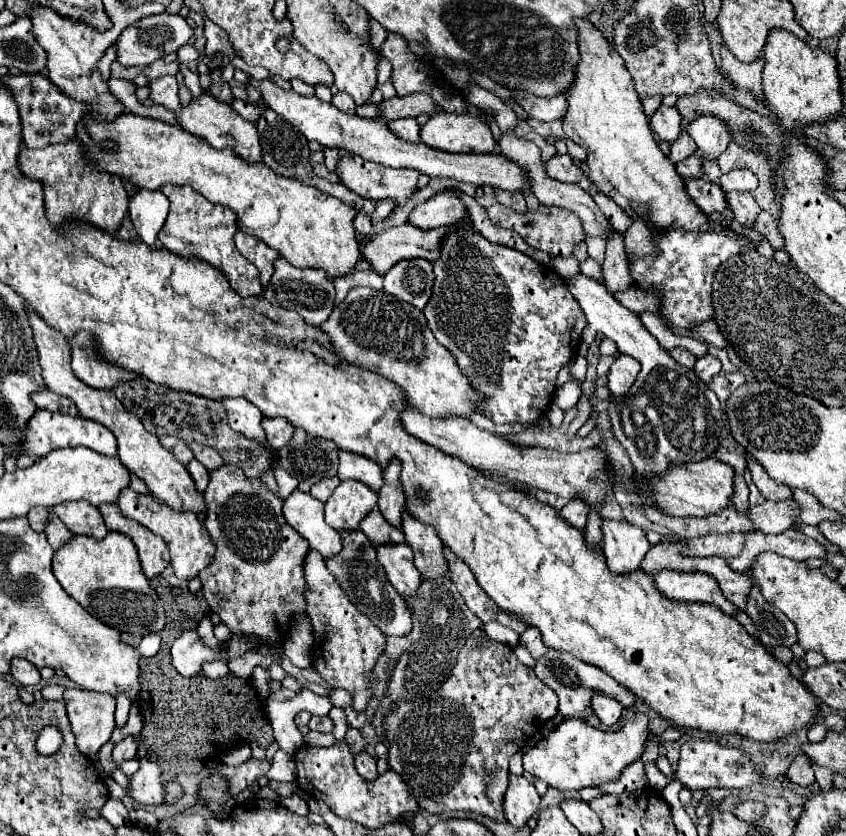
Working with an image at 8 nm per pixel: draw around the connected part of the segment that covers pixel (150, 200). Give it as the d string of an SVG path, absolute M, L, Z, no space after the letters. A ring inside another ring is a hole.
M136 190L136 194L130 198L128 202L128 212L130 212L130 220L140 236L142 242L154 246L158 232L162 230L164 222L166 222L166 214L168 214L168 198L156 190Z

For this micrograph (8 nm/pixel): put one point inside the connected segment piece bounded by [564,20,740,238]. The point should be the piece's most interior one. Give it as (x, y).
(605, 116)

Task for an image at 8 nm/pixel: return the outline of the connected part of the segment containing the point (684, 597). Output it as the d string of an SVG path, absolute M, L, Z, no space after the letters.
M662 570L654 576L654 584L660 594L668 600L676 602L700 602L700 604L714 604L726 614L736 614L736 606L728 602L718 588L718 582L708 574L698 572L670 572Z

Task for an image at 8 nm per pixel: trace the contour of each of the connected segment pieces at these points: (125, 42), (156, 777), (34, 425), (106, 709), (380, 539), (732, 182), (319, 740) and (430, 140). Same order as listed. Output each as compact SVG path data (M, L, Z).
M156 14L142 18L140 22L128 26L118 38L118 62L122 66L148 66L170 52L176 52L180 46L188 44L194 36L194 28L180 16L180 14Z
M140 746L137 753L140 757L140 770L130 778L130 788L120 788L112 778L106 778L110 798L122 800L124 796L134 798L140 804L162 804L164 784L160 780L160 768L154 762L146 760L146 747Z
M36 410L36 414L28 420L28 426L24 430L24 440L22 440L18 454L40 458L40 456L48 454L50 450L66 448L66 446L86 446L98 454L116 456L116 438L114 438L114 434L110 434L110 430L106 430L106 426L96 424L94 420L80 418L80 416L56 414L56 412L46 412L46 410Z
M66 690L64 704L72 732L76 736L78 750L90 760L96 758L102 744L110 740L114 722L116 700L110 694L98 694L88 690Z
M374 506L372 512L360 522L360 530L368 536L372 546L388 544L388 542L404 542L404 534L400 528L386 522L386 518L380 514L380 510Z
M732 170L720 176L720 188L724 192L754 192L758 178L750 170Z
M308 732L304 740L306 744L312 744L312 746L332 746L336 742L332 734L318 734L318 732Z
M440 112L430 116L422 126L420 138L424 144L444 152L494 152L496 140L490 128L470 114Z

